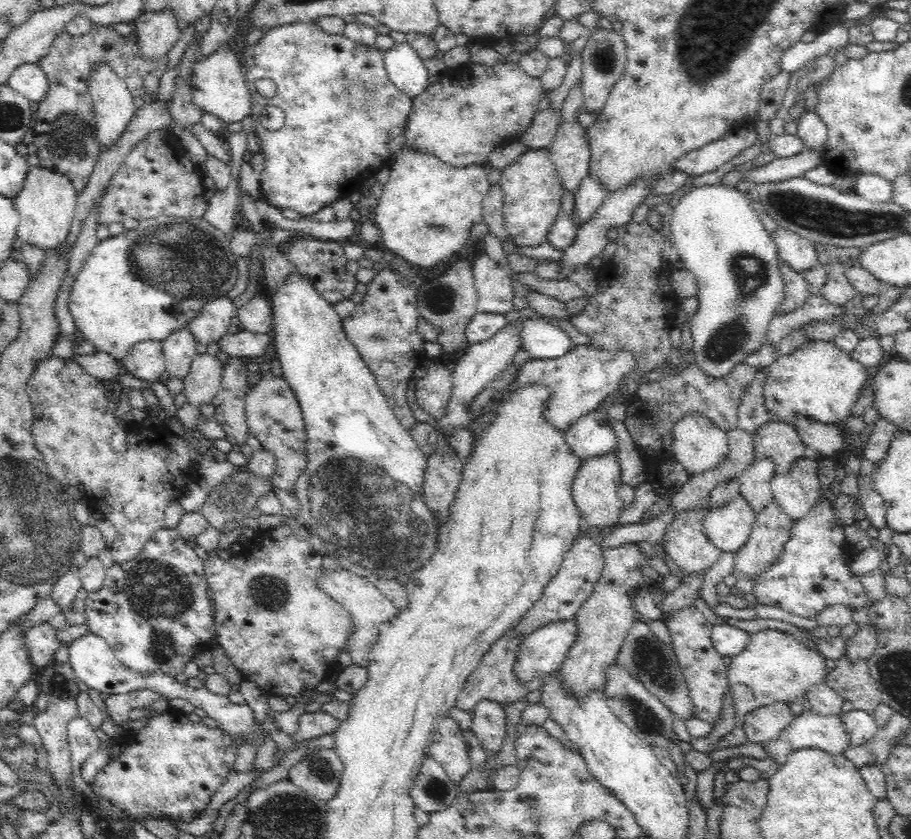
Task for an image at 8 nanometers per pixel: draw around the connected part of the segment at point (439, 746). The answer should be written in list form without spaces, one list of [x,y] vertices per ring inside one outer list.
[[[452,717],[438,720],[428,755],[440,763],[448,778],[456,785],[471,769],[463,732]]]

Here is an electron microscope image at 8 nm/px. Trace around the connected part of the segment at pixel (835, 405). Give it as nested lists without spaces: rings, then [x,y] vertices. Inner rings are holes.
[[[808,340],[787,355],[782,355],[776,362],[767,367],[768,374],[762,383],[764,408],[772,420],[780,420],[794,426],[796,416],[805,416],[822,424],[834,425],[851,415],[850,410],[861,396],[860,393],[871,381],[872,372],[858,361],[842,352],[833,342]]]

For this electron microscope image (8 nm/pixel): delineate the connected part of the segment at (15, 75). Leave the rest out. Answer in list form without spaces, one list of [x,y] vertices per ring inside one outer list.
[[[38,63],[18,65],[7,78],[10,88],[25,96],[32,105],[39,104],[49,90],[46,73]]]

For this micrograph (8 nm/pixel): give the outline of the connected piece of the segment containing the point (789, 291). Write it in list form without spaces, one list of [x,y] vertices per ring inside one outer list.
[[[780,261],[780,273],[784,279],[784,297],[782,304],[776,308],[777,314],[790,314],[796,308],[802,308],[804,302],[810,298],[813,292],[809,282],[804,276],[792,270],[786,263]]]

